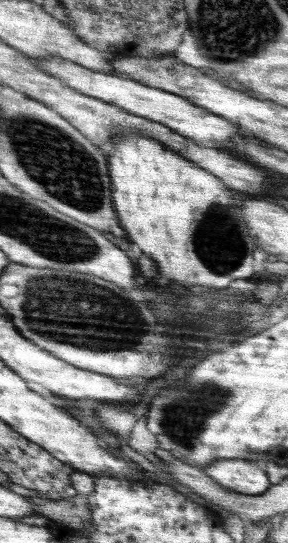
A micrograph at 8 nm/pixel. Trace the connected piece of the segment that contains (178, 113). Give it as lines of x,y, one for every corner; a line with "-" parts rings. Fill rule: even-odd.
42,58
42,60
36,60
34,66
66,82
66,85
70,85
70,88
78,92
92,96
92,98
99,98
99,100
112,104
129,114
146,119
150,118
154,122
164,122
168,128
174,128
174,132
194,138
194,140
222,140
224,142
224,140
230,140
240,134
240,128
230,124
230,120
216,116
196,104
190,104
182,96
174,96
172,92
146,86
146,84
128,78
128,76
90,70
62,58

